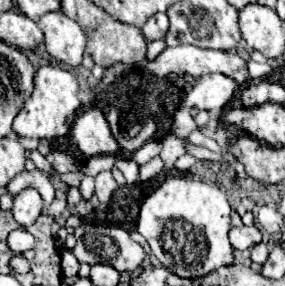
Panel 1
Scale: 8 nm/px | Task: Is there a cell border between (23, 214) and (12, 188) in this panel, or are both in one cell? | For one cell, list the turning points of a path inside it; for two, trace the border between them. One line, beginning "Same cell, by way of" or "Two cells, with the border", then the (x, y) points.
Two cells, with the border (13, 197), (26, 188), (33, 188), (40, 193), (46, 208)

